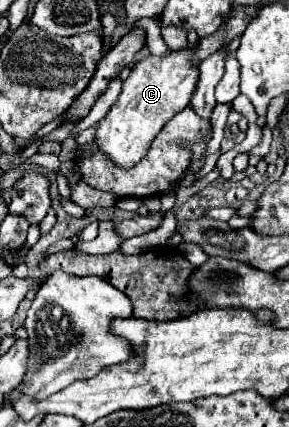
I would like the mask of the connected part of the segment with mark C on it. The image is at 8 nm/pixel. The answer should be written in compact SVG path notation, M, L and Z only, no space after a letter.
M187 45L179 51L169 51L163 57L147 55L137 61L131 69L131 75L123 81L123 91L117 103L111 107L105 119L99 121L97 127L97 147L119 167L133 167L149 149L149 143L163 129L163 125L189 107L189 99L197 89L199 67L195 61L197 45Z

